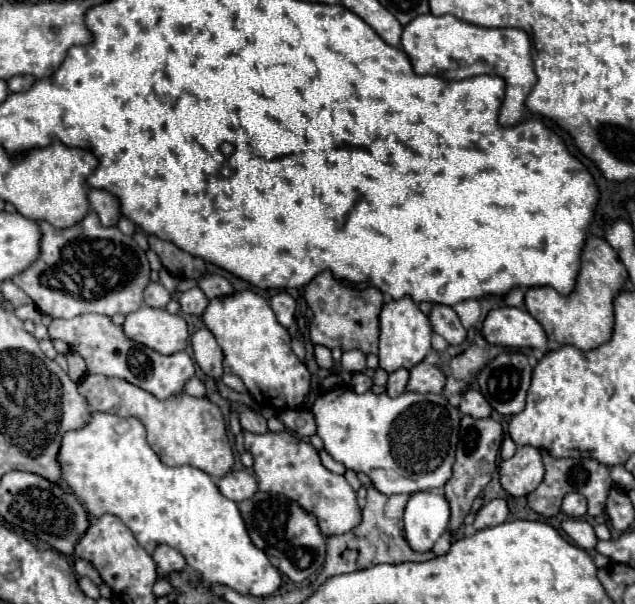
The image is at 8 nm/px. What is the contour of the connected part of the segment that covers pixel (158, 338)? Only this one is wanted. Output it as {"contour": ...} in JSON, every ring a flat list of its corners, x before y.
{"contour":[[146,305,126,315,124,333,128,339,134,339,162,355,186,349,188,341,188,325,180,315]]}

